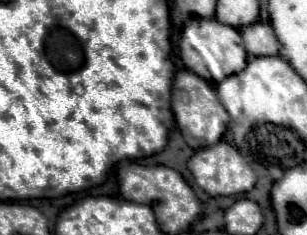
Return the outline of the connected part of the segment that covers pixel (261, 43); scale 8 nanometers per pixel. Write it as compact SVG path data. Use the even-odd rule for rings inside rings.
M257 21L255 25L247 25L247 29L241 29L243 43L247 53L251 55L277 55L279 53L279 41L271 29L269 23Z

